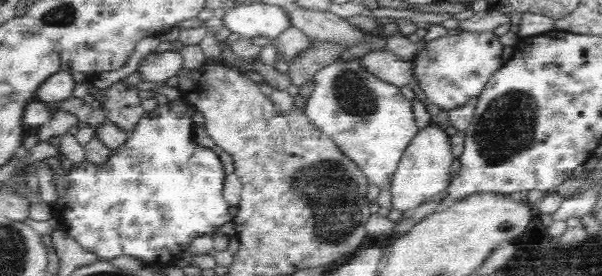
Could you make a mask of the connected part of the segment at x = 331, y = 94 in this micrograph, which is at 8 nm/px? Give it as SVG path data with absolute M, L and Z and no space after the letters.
M363 57L328 64L327 67L315 72L311 82L312 92L303 109L307 119L330 137L345 155L357 163L367 174L369 183L374 183L380 190L389 191L388 183L391 174L395 171L403 151L418 133L412 102L401 94L400 87L387 83L387 80L382 80L378 75L373 74L363 64Z

